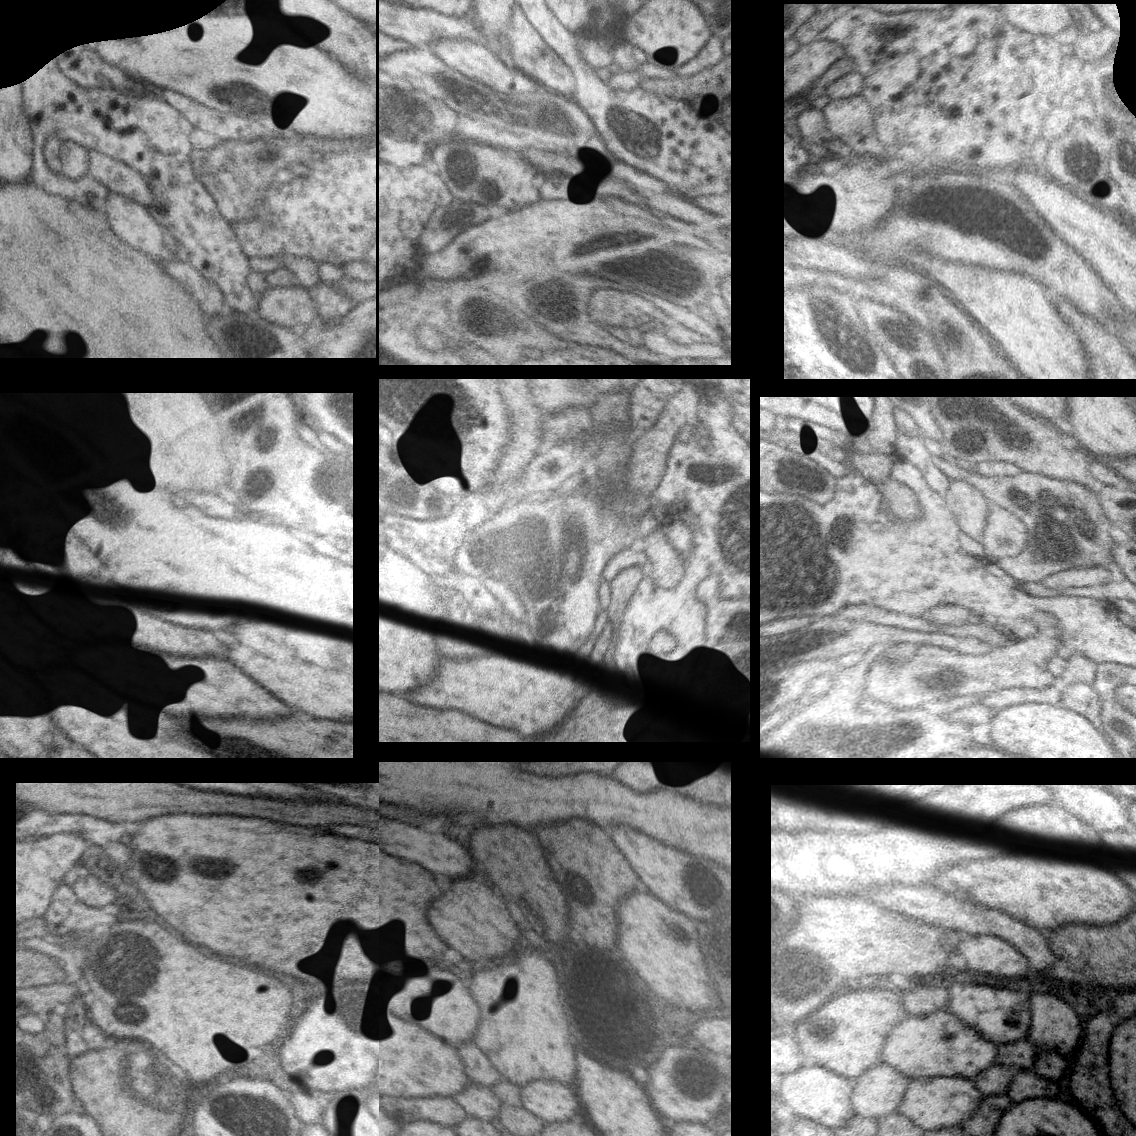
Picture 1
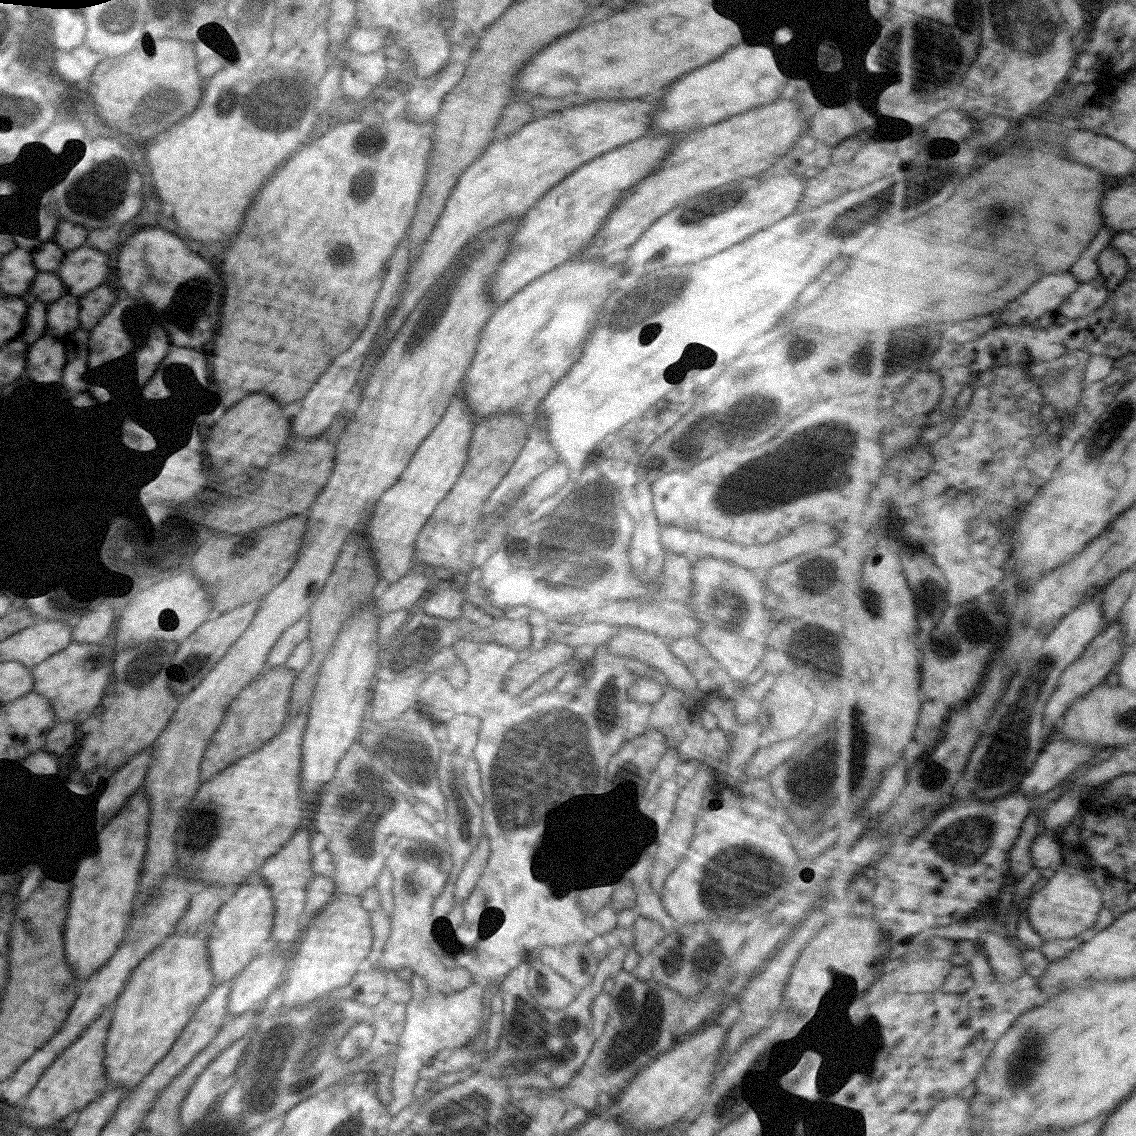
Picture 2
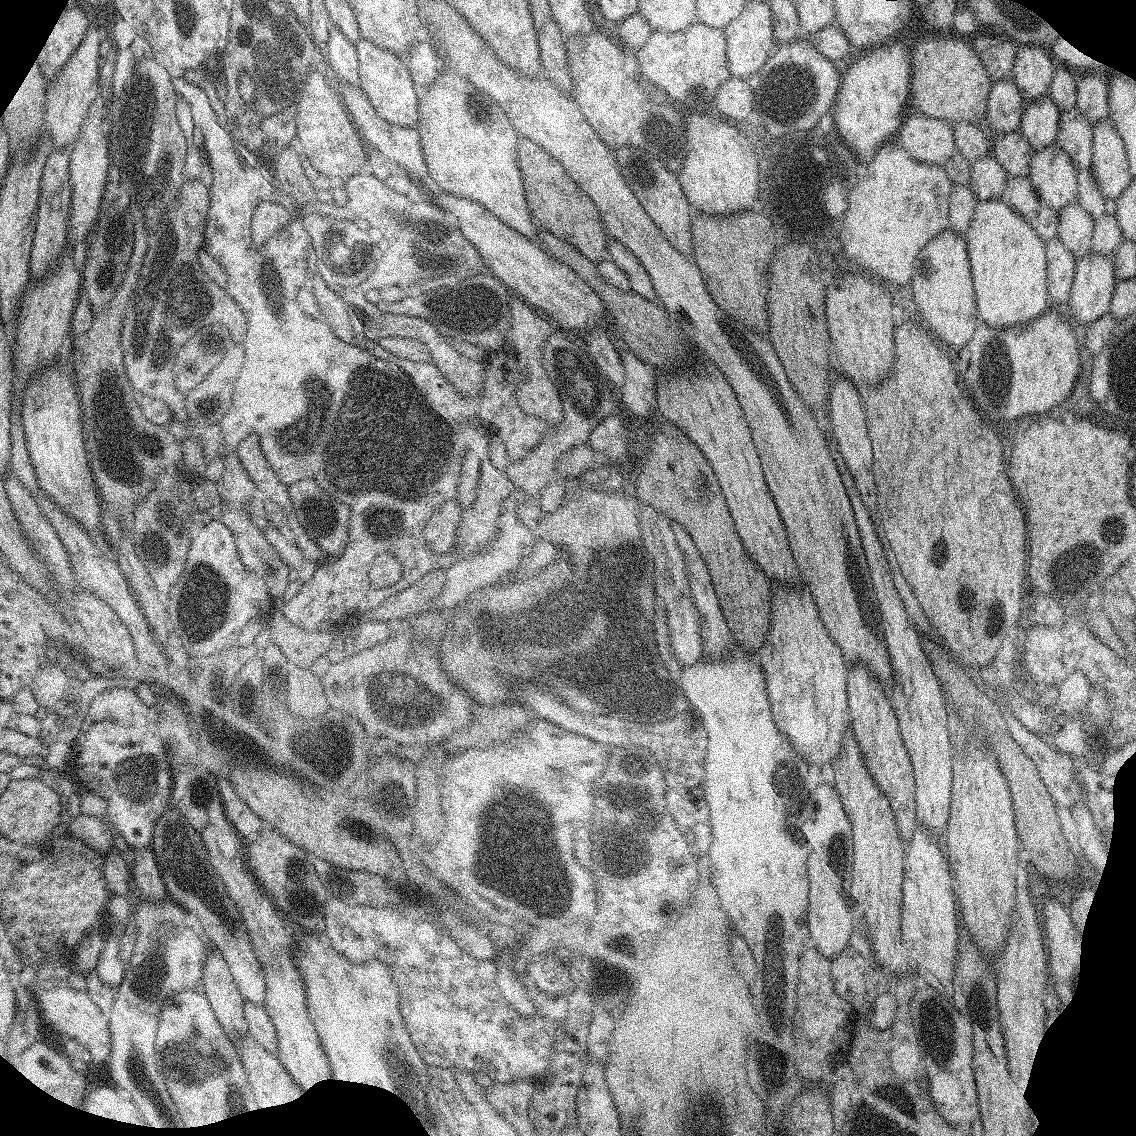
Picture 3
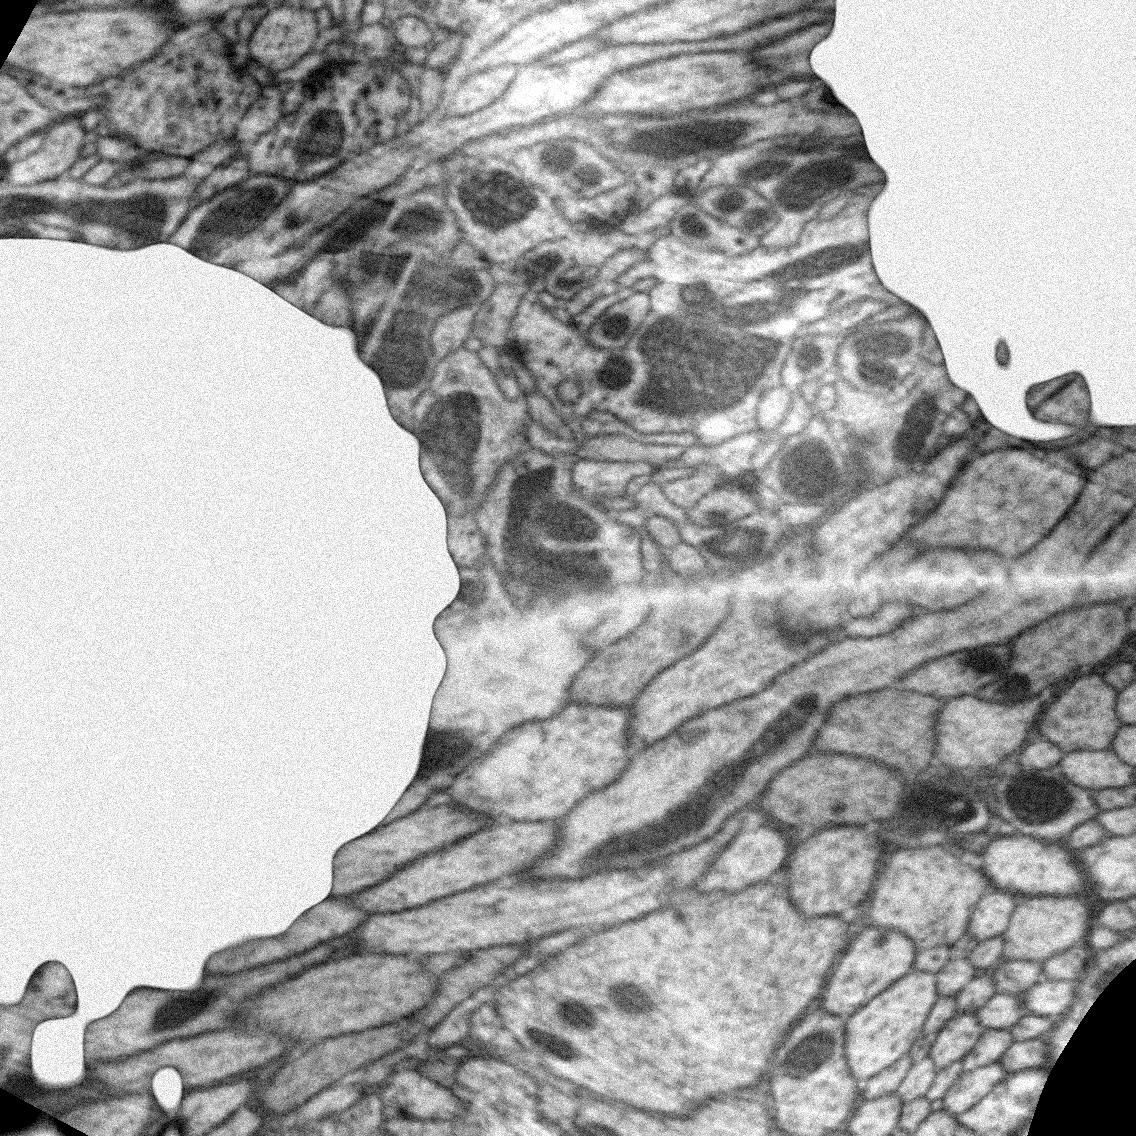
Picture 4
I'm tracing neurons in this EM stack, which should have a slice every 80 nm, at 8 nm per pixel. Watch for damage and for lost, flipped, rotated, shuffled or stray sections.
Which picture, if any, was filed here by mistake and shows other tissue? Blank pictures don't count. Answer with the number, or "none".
none

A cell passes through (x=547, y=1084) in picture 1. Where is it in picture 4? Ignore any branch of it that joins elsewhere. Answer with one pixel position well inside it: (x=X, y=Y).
(x=991, y=917)

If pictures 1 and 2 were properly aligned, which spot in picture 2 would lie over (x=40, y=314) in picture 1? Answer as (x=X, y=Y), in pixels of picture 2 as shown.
(x=1011, y=183)

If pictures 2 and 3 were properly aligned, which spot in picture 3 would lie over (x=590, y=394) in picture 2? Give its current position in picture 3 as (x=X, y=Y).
(x=741, y=730)

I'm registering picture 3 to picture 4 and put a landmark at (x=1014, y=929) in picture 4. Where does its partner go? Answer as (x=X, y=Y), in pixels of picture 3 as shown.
(x=949, y=106)

